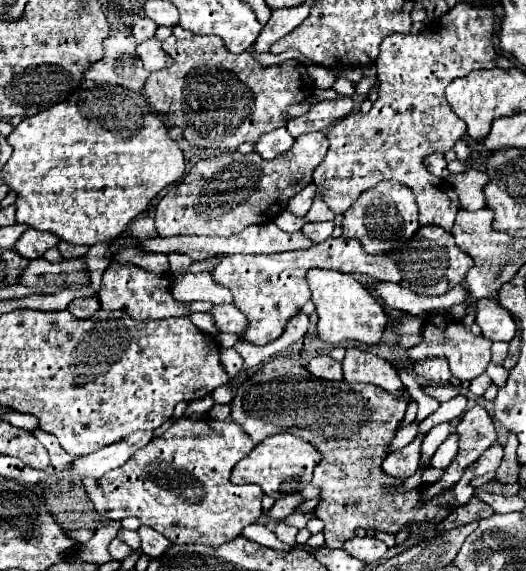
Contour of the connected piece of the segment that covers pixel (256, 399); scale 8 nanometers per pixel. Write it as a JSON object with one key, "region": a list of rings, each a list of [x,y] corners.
{"region":[[[288,358],[288,374],[282,374],[278,378],[260,382],[260,372],[244,380],[232,400],[232,422],[238,422],[244,426],[248,436],[254,440],[254,444],[260,444],[264,438],[280,432],[294,434],[298,438],[304,438],[310,442],[320,454],[322,462],[314,468],[314,478],[312,484],[320,486],[322,502],[316,508],[318,518],[326,524],[324,526],[324,536],[326,536],[326,546],[328,548],[342,548],[348,538],[354,536],[356,528],[368,530],[370,526],[378,532],[390,532],[396,534],[402,528],[408,528],[412,534],[418,534],[424,530],[428,522],[434,520],[434,524],[440,524],[444,516],[448,516],[450,510],[454,510],[454,492],[444,490],[442,494],[434,496],[432,500],[424,500],[422,490],[410,490],[410,492],[384,492],[384,486],[388,482],[400,482],[398,478],[390,478],[380,470],[382,460],[388,454],[388,442],[392,440],[396,428],[400,426],[400,420],[404,418],[406,412],[406,402],[408,396],[392,396],[390,392],[384,392],[378,386],[372,384],[348,384],[348,382],[328,382],[312,376],[300,362]]]}

